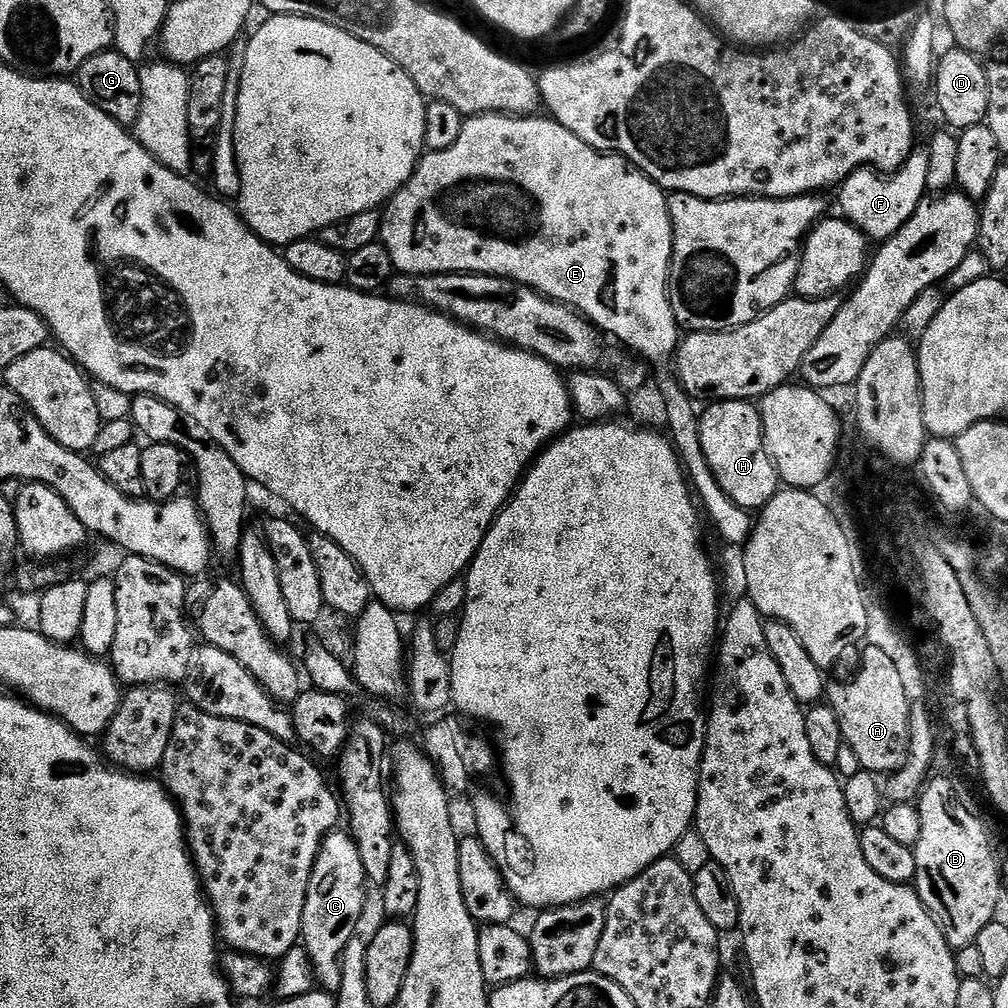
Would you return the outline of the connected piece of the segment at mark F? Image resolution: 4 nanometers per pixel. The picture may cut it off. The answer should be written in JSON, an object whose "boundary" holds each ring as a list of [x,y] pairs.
{"boundary":[[[916,146],[909,152],[906,162],[897,172],[881,174],[871,168],[860,168],[846,177],[843,184],[839,185],[839,215],[849,220],[863,236],[868,237],[869,241],[888,240],[894,234],[898,234],[898,230],[902,230],[906,222],[910,222],[914,210],[918,210],[918,206],[924,201],[929,191],[926,182],[929,167],[927,147]]]}

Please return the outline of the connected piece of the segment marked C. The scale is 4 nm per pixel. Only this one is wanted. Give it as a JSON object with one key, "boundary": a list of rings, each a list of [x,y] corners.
{"boundary":[[[337,830],[324,839],[314,870],[310,886],[306,890],[306,910],[302,910],[302,946],[312,959],[312,969],[323,991],[339,993],[342,983],[342,957],[346,942],[358,935],[356,928],[364,916],[364,903],[368,900],[368,888],[362,854],[347,831]]]}

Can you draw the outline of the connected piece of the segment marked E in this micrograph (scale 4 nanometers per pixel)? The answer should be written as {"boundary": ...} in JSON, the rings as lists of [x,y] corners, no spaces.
{"boundary":[[[489,114],[489,115],[486,115],[486,116],[469,116],[469,117],[467,117],[467,119],[465,119],[465,121],[464,121],[464,125],[463,125],[463,126],[462,126],[462,134],[461,134],[461,136],[459,136],[459,137],[458,137],[458,142],[454,142],[454,146],[449,146],[449,148],[447,148],[447,150],[438,150],[438,151],[437,151],[437,152],[428,152],[428,153],[427,153],[427,154],[425,154],[425,155],[423,155],[423,156],[421,156],[421,158],[420,158],[420,165],[418,165],[418,167],[416,167],[416,169],[415,169],[415,170],[414,170],[414,174],[413,174],[413,175],[412,175],[412,177],[411,177],[411,178],[410,178],[410,182],[406,182],[406,186],[402,186],[402,190],[398,190],[398,194],[397,194],[397,195],[396,195],[396,197],[395,197],[395,198],[393,198],[393,199],[391,199],[391,200],[389,200],[389,201],[388,201],[388,203],[387,203],[387,205],[386,205],[386,207],[385,207],[385,208],[384,208],[384,209],[383,209],[383,212],[382,212],[382,215],[383,215],[383,217],[384,217],[384,221],[383,221],[383,222],[382,222],[382,226],[381,226],[381,227],[380,227],[380,240],[381,240],[381,241],[382,241],[382,242],[383,242],[383,243],[384,243],[384,245],[385,245],[385,246],[386,246],[386,250],[390,250],[390,258],[394,258],[394,266],[395,266],[395,267],[396,267],[396,270],[397,270],[397,273],[400,273],[400,274],[403,274],[403,275],[405,275],[405,276],[436,276],[436,275],[437,275],[437,274],[439,274],[439,272],[477,272],[477,273],[478,273],[478,274],[486,274],[486,275],[487,275],[487,276],[504,276],[504,277],[505,277],[505,278],[507,278],[507,279],[508,279],[508,280],[513,280],[513,281],[514,281],[514,282],[518,282],[518,283],[519,283],[519,284],[525,284],[525,285],[526,285],[526,286],[527,286],[527,288],[533,288],[533,290],[534,290],[534,291],[536,291],[536,292],[540,292],[540,293],[541,293],[541,294],[542,294],[542,295],[543,295],[543,296],[549,296],[549,298],[551,298],[551,299],[552,299],[552,300],[557,300],[557,302],[559,302],[559,303],[560,303],[560,304],[565,304],[565,305],[566,305],[566,306],[567,306],[567,308],[572,308],[572,309],[573,309],[573,310],[575,310],[575,311],[576,311],[576,312],[579,312],[579,313],[580,313],[580,315],[581,315],[581,316],[585,316],[585,317],[586,317],[586,319],[587,319],[587,320],[590,320],[590,321],[591,321],[591,322],[592,322],[592,324],[593,324],[593,325],[594,325],[594,326],[595,326],[595,327],[596,327],[596,328],[599,328],[599,329],[600,329],[600,331],[601,331],[601,333],[604,333],[604,334],[607,334],[607,335],[608,335],[608,332],[609,332],[609,334],[610,334],[610,335],[612,335],[612,336],[613,336],[613,338],[614,338],[614,339],[616,339],[616,340],[621,340],[621,342],[622,342],[622,343],[624,343],[624,344],[625,344],[625,346],[626,346],[626,347],[628,347],[628,348],[629,348],[629,350],[630,350],[630,351],[632,351],[632,352],[629,352],[629,353],[632,353],[632,354],[635,354],[635,355],[636,355],[636,356],[637,356],[637,357],[639,357],[639,359],[641,359],[641,360],[643,360],[643,361],[645,361],[645,362],[647,362],[647,363],[648,363],[648,364],[649,364],[649,365],[652,365],[652,366],[655,366],[655,364],[657,364],[657,366],[658,366],[658,367],[660,367],[660,368],[664,368],[664,367],[666,367],[666,366],[667,366],[667,364],[668,364],[668,367],[669,367],[669,365],[671,365],[671,364],[672,364],[672,363],[673,363],[673,360],[674,360],[674,357],[675,357],[675,355],[676,355],[676,350],[677,350],[677,348],[679,348],[679,347],[680,347],[680,341],[681,341],[681,339],[682,339],[682,329],[681,329],[681,326],[680,326],[680,324],[679,324],[679,323],[678,323],[678,322],[677,322],[677,320],[676,320],[676,319],[675,319],[675,318],[674,318],[674,306],[670,306],[670,294],[669,294],[669,293],[668,293],[668,279],[669,279],[669,278],[670,278],[670,266],[671,266],[671,265],[672,265],[672,251],[673,251],[673,250],[674,250],[674,234],[673,234],[673,233],[672,233],[672,219],[671,219],[671,218],[670,218],[670,210],[669,210],[669,209],[668,209],[668,196],[667,196],[667,195],[666,195],[666,193],[665,193],[665,191],[664,191],[664,189],[663,189],[663,188],[659,188],[659,187],[658,187],[658,185],[657,185],[657,184],[656,184],[656,183],[655,183],[655,182],[653,182],[653,180],[651,180],[651,179],[650,179],[650,177],[648,177],[648,176],[647,176],[647,175],[646,175],[646,174],[645,174],[645,173],[644,173],[644,172],[643,172],[643,171],[642,171],[642,170],[638,170],[638,169],[637,169],[637,168],[635,168],[635,166],[633,166],[633,164],[629,164],[629,163],[628,163],[628,161],[627,161],[627,160],[625,160],[625,159],[624,159],[624,157],[622,157],[622,156],[617,156],[617,155],[615,155],[615,154],[609,154],[609,153],[606,153],[606,152],[600,152],[600,151],[598,151],[598,149],[596,149],[596,148],[595,148],[595,147],[594,147],[594,146],[590,146],[590,145],[589,145],[589,144],[587,144],[587,143],[586,143],[586,141],[584,141],[584,140],[583,140],[583,139],[582,139],[582,138],[578,138],[578,134],[574,134],[574,133],[573,133],[573,132],[571,132],[571,131],[570,131],[570,130],[566,130],[566,126],[562,126],[562,125],[561,125],[561,124],[560,124],[560,123],[559,123],[559,122],[558,122],[558,121],[556,121],[556,120],[554,120],[554,119],[551,119],[551,118],[545,118],[545,120],[543,120],[543,118],[542,118],[542,117],[540,117],[540,114],[533,114],[533,115],[531,115],[531,116],[509,116],[509,115],[507,115],[507,114]]]}

